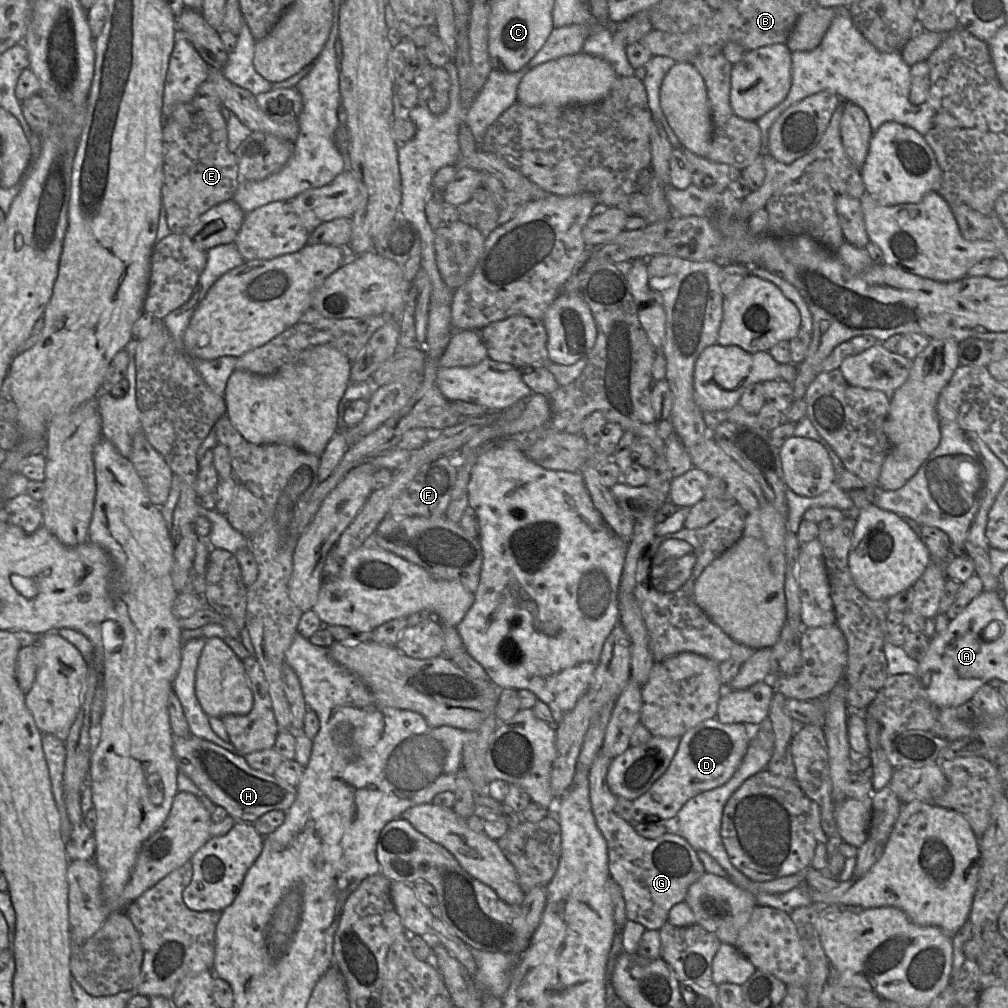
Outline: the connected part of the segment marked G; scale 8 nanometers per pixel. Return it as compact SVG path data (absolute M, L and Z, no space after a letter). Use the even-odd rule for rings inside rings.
M601 751L589 769L589 792L596 825L607 843L610 877L620 886L625 899L627 919L642 924L649 930L660 930L668 922L671 908L685 900L688 888L706 872L697 851L677 831L670 830L663 836L649 840L639 835L635 828L617 813L617 797L607 784L607 773L612 759Z

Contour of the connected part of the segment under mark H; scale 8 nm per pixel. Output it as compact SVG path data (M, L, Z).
M194 735L174 737L173 751L178 769L187 775L212 803L223 807L237 822L253 824L267 812L286 812L296 799L297 787L272 774L253 769L242 755L231 753L211 741Z

